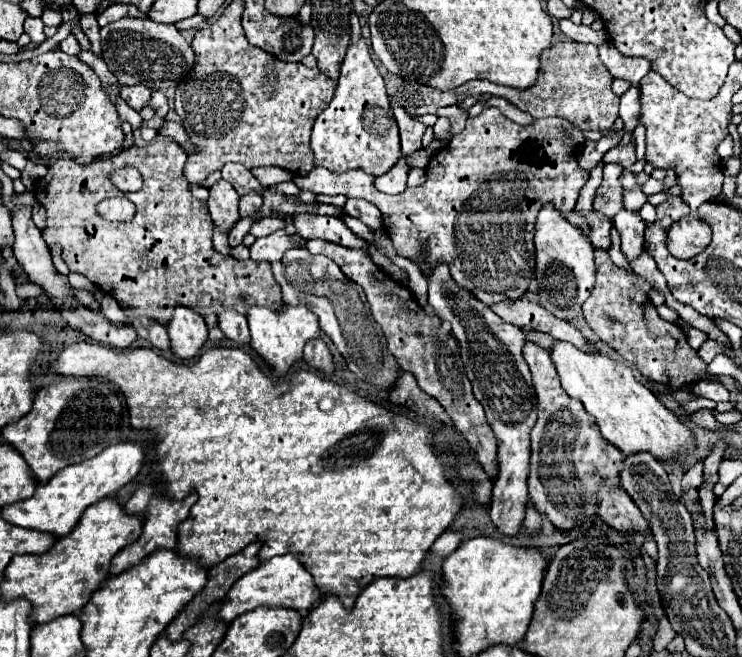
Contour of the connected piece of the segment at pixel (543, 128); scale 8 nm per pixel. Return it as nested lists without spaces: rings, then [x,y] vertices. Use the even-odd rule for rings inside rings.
[[[488,106],[476,118],[466,122],[466,128],[450,140],[436,156],[432,156],[426,166],[426,182],[416,188],[406,188],[402,194],[384,194],[376,190],[374,176],[364,174],[362,170],[350,170],[344,174],[332,174],[324,168],[314,168],[312,174],[304,178],[294,178],[300,190],[310,190],[314,194],[344,194],[348,198],[364,198],[372,202],[384,218],[384,230],[392,238],[392,244],[398,256],[416,258],[420,244],[428,248],[430,262],[450,262],[450,274],[458,282],[476,294],[484,304],[500,302],[500,298],[520,298],[532,280],[534,274],[534,224],[536,214],[544,202],[552,202],[562,214],[572,210],[578,200],[580,188],[588,180],[588,170],[580,168],[578,154],[584,146],[584,132],[560,116],[538,118],[528,126],[520,126],[508,120],[498,108]],[[482,194],[494,194],[494,200],[484,200]],[[476,196],[476,212],[468,206]]]

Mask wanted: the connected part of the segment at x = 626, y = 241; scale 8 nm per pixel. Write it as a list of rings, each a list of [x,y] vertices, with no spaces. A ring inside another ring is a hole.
[[[620,208],[620,212],[614,216],[614,228],[622,236],[622,252],[626,258],[634,258],[636,254],[640,254],[644,244],[644,226],[644,220],[634,210]]]

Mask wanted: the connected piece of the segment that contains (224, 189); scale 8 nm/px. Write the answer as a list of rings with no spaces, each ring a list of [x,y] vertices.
[[[220,180],[218,184],[214,184],[210,188],[208,210],[210,210],[214,224],[220,230],[230,232],[234,222],[240,218],[240,214],[238,214],[238,194],[236,194],[236,190],[230,182]]]

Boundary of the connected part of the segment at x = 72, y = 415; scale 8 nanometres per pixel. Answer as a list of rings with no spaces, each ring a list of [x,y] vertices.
[[[62,378],[60,382],[42,388],[34,398],[32,410],[18,422],[4,426],[2,438],[8,444],[14,444],[14,448],[24,456],[38,482],[48,482],[48,478],[52,478],[52,474],[56,474],[64,466],[88,460],[94,454],[100,454],[100,450],[118,442],[120,414],[122,414],[122,398],[110,382],[100,378]]]

